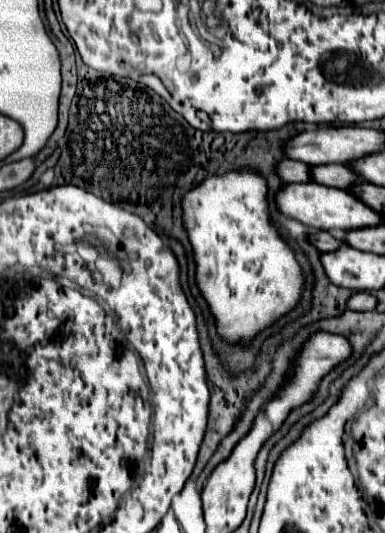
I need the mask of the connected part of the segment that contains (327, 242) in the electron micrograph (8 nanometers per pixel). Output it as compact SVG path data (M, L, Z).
M321 230L311 232L311 234L309 234L309 242L311 242L319 252L333 252L333 250L337 250L337 248L343 244L343 240L337 240L337 238L333 238L329 232L321 232Z

